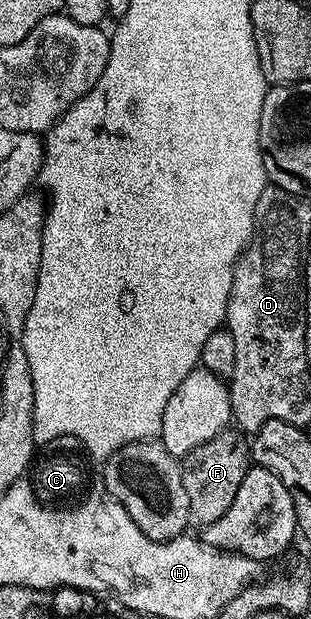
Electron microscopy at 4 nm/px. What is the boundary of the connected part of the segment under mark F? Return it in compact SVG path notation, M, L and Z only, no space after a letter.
M235 428L223 430L213 436L213 440L205 440L201 448L193 448L193 452L181 459L181 465L185 496L189 496L189 523L192 527L206 528L229 512L233 499L237 497L237 488L241 488L241 480L245 480L252 468L248 435Z

